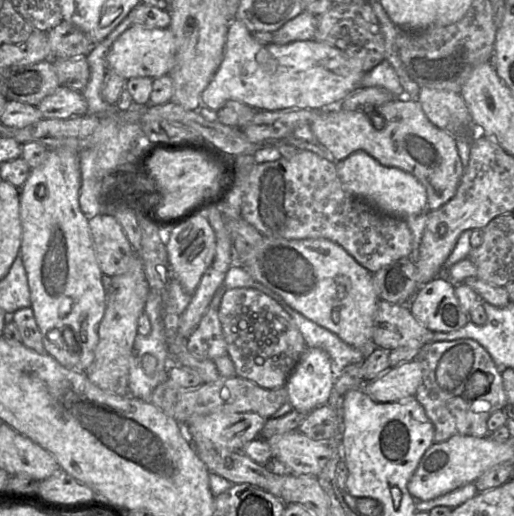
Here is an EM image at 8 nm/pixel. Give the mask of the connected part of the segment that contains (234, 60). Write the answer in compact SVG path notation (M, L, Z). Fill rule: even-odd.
M234 19L228 29L224 58L200 99L215 112L228 101L265 111L338 108L339 102L361 87L364 73L358 62L326 42L311 39L286 45L261 44Z

